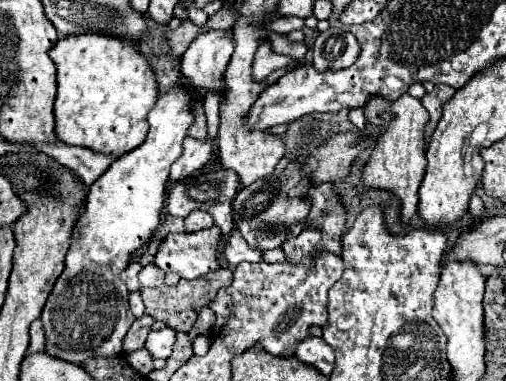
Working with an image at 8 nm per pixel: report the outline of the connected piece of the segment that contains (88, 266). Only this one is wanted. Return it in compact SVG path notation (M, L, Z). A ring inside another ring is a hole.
M179 79L177 87L161 95L147 115L151 129L145 141L137 149L117 157L89 187L85 209L71 233L65 271L57 279L41 313L47 355L85 365L87 359L117 357L123 353L123 339L135 317L129 311L129 291L119 273L129 265L131 253L159 227L169 169L181 157L183 139L193 123L189 101L191 95L185 91L183 79Z

